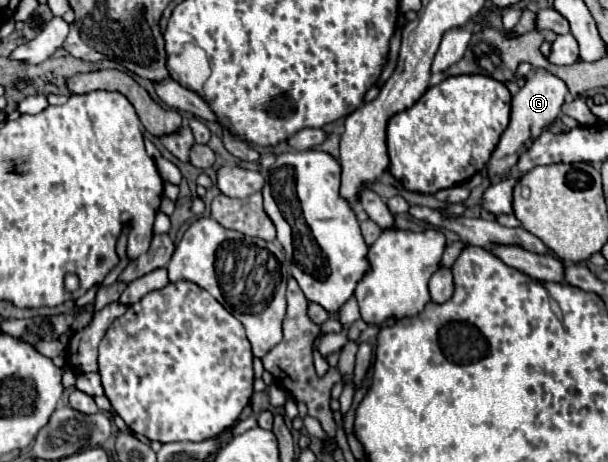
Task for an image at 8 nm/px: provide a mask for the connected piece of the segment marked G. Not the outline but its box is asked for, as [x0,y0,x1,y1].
[488,68,568,174]

